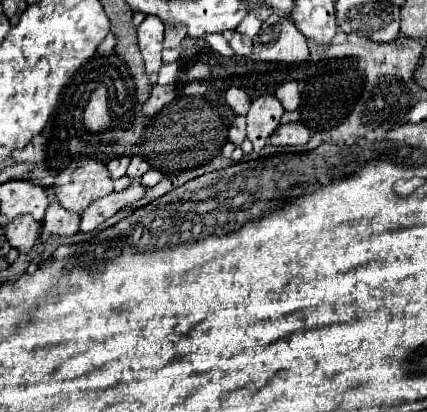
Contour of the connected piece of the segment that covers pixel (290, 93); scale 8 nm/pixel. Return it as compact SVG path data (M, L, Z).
M291 81L291 83L281 85L281 87L275 91L275 95L277 95L277 99L285 105L286 111L295 111L299 108L299 105L301 105L301 93L297 81Z

